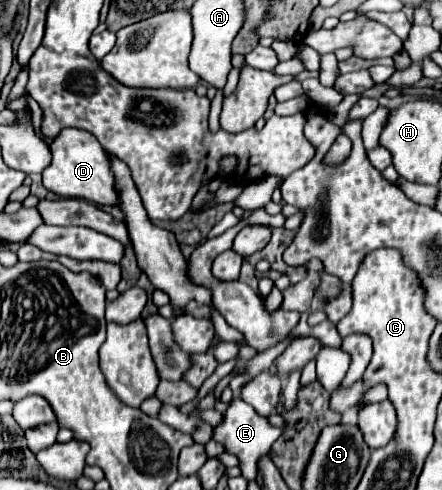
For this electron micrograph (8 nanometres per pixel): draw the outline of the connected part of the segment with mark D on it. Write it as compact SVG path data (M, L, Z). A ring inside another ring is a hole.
M62 129L62 133L50 145L52 163L44 169L44 187L66 199L84 199L96 205L120 205L116 177L112 173L110 157L92 133L82 129Z

